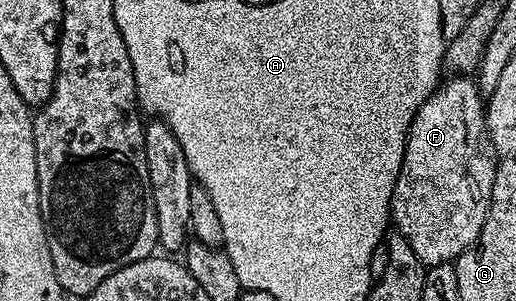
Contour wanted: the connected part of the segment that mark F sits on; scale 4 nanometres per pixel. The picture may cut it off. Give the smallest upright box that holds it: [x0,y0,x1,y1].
[390,75,496,267]

